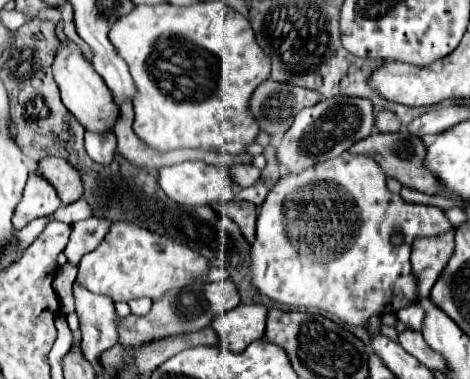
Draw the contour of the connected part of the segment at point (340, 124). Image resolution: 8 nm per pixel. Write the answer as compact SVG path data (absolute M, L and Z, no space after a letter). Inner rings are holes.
M356 97L322 99L318 105L306 107L296 115L292 127L286 131L282 143L276 149L276 157L286 173L302 171L316 163L338 157L356 143L356 131L360 141L368 137L372 129L374 129L374 109L368 99L356 99ZM280 153L286 153L284 161L280 159Z

